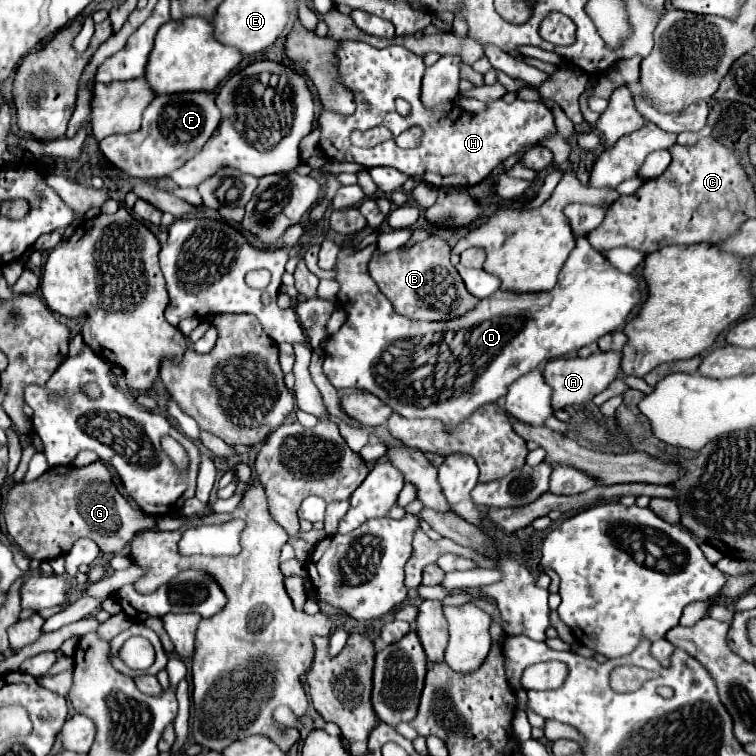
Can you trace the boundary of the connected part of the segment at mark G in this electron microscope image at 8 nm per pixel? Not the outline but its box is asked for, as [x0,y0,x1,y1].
[4,461,154,561]

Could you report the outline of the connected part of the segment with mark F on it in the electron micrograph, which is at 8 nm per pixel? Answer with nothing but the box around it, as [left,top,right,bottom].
[100,91,220,181]

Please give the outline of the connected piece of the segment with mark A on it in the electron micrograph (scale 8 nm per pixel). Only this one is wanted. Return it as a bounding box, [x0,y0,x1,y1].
[544,351,622,409]

